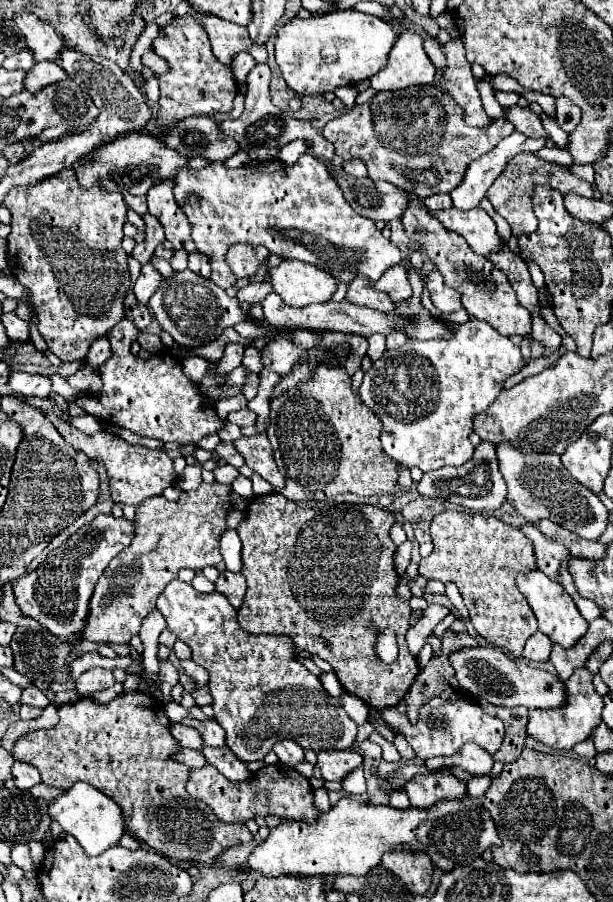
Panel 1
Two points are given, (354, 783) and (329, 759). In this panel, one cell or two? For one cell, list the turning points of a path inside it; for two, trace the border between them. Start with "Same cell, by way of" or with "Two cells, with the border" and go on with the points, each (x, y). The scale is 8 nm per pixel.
Two cells, with the border (341, 782), (350, 772), (353, 772), (354, 770), (356, 770), (356, 768), (359, 768), (362, 765)

